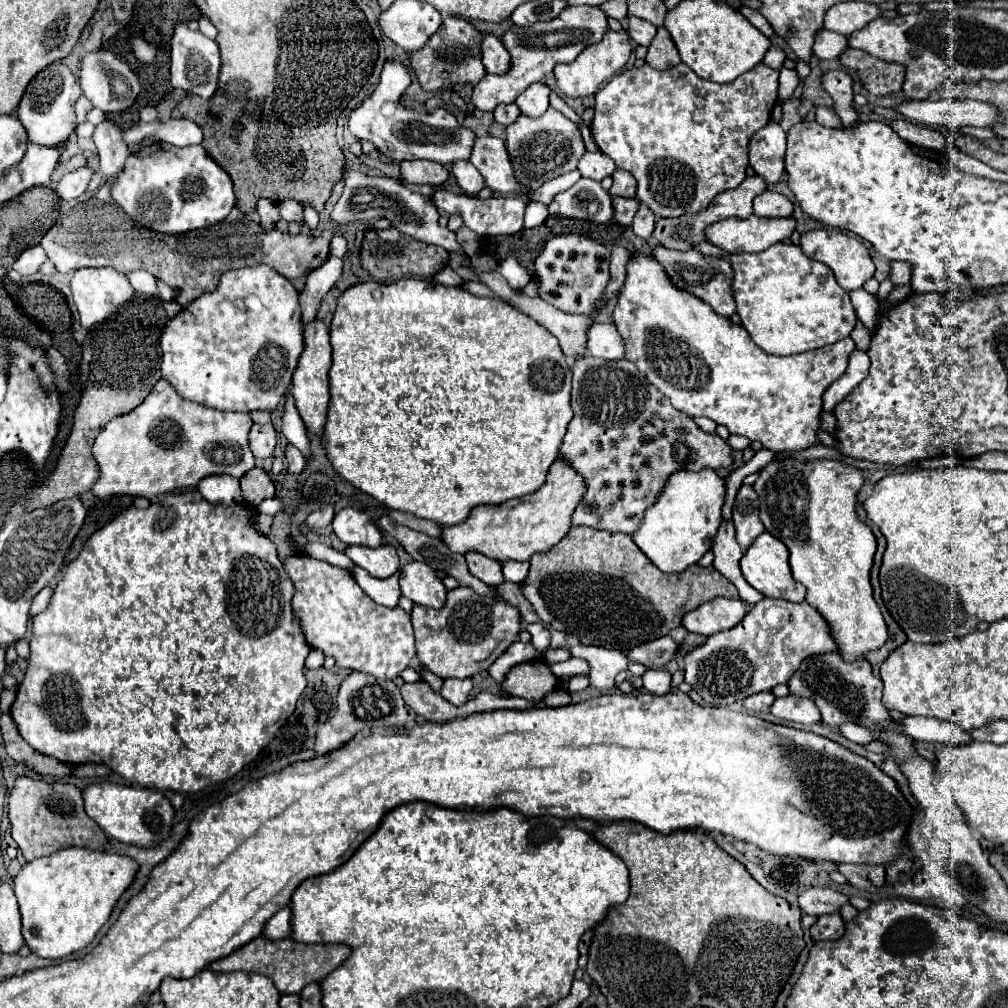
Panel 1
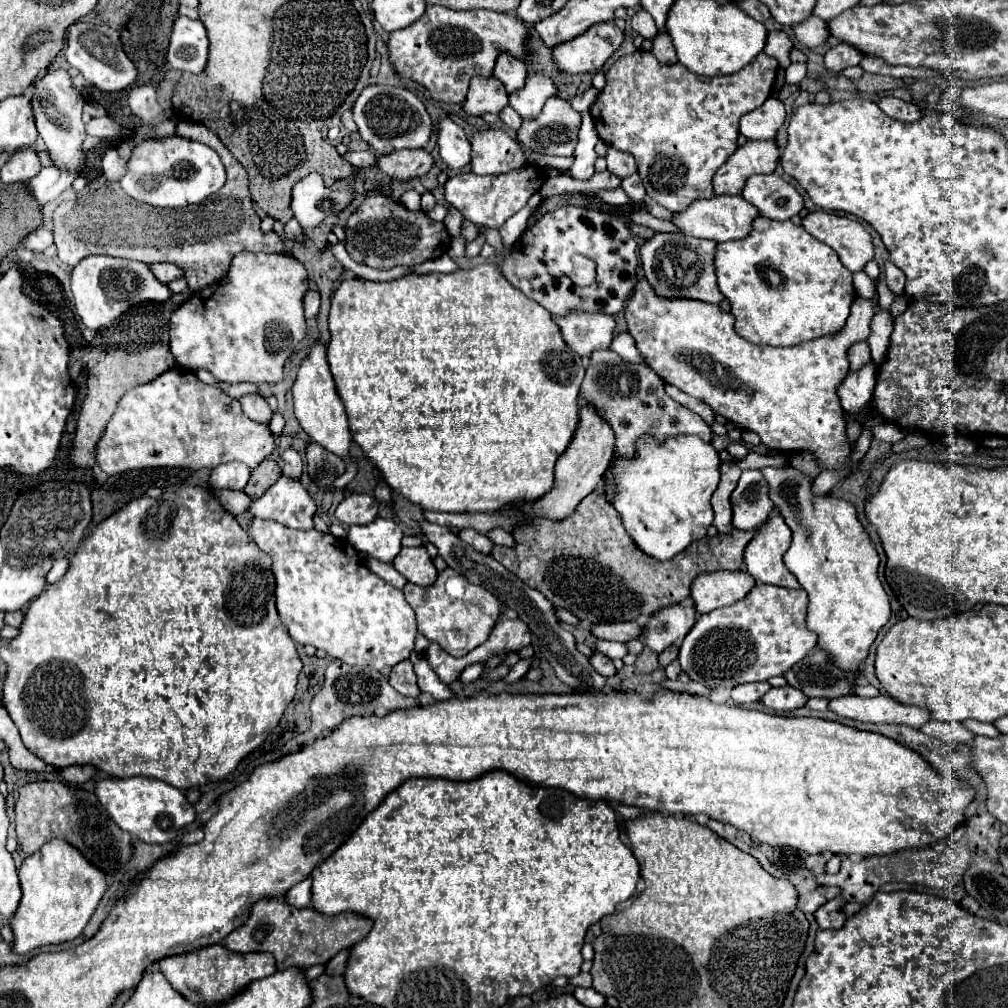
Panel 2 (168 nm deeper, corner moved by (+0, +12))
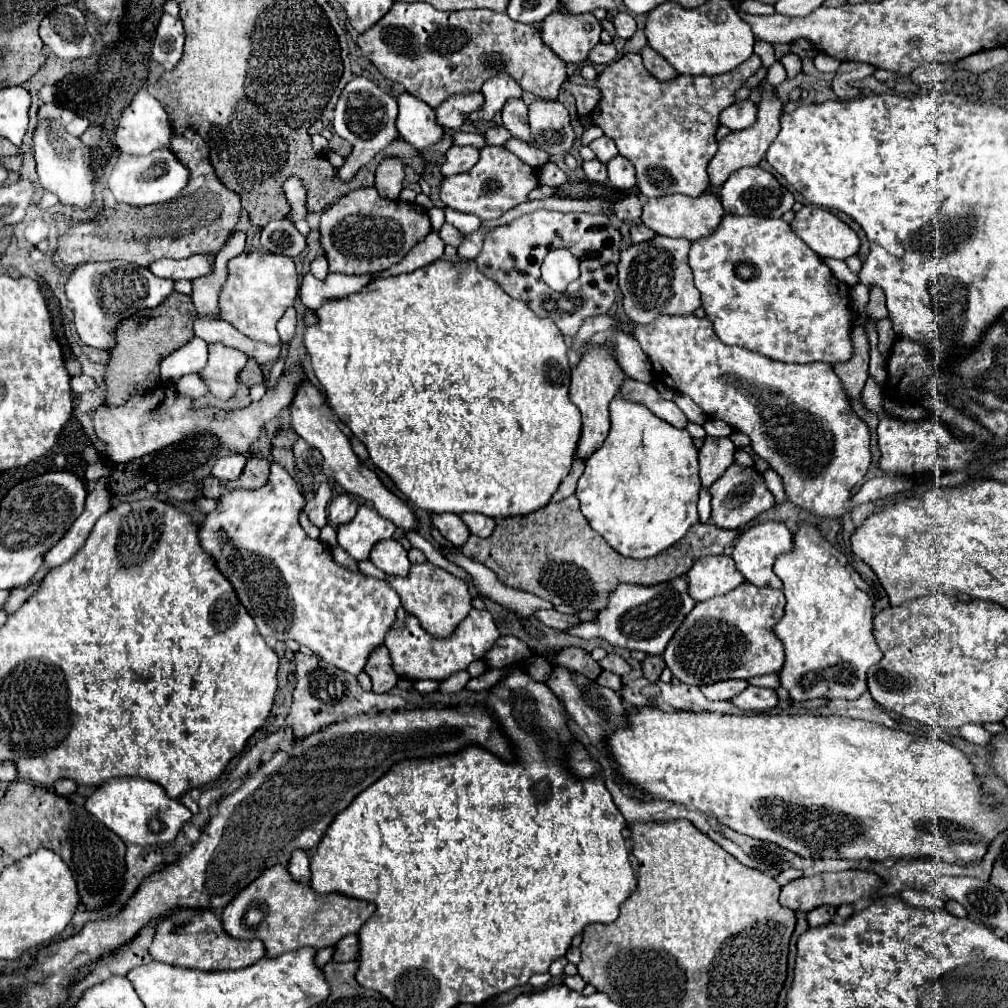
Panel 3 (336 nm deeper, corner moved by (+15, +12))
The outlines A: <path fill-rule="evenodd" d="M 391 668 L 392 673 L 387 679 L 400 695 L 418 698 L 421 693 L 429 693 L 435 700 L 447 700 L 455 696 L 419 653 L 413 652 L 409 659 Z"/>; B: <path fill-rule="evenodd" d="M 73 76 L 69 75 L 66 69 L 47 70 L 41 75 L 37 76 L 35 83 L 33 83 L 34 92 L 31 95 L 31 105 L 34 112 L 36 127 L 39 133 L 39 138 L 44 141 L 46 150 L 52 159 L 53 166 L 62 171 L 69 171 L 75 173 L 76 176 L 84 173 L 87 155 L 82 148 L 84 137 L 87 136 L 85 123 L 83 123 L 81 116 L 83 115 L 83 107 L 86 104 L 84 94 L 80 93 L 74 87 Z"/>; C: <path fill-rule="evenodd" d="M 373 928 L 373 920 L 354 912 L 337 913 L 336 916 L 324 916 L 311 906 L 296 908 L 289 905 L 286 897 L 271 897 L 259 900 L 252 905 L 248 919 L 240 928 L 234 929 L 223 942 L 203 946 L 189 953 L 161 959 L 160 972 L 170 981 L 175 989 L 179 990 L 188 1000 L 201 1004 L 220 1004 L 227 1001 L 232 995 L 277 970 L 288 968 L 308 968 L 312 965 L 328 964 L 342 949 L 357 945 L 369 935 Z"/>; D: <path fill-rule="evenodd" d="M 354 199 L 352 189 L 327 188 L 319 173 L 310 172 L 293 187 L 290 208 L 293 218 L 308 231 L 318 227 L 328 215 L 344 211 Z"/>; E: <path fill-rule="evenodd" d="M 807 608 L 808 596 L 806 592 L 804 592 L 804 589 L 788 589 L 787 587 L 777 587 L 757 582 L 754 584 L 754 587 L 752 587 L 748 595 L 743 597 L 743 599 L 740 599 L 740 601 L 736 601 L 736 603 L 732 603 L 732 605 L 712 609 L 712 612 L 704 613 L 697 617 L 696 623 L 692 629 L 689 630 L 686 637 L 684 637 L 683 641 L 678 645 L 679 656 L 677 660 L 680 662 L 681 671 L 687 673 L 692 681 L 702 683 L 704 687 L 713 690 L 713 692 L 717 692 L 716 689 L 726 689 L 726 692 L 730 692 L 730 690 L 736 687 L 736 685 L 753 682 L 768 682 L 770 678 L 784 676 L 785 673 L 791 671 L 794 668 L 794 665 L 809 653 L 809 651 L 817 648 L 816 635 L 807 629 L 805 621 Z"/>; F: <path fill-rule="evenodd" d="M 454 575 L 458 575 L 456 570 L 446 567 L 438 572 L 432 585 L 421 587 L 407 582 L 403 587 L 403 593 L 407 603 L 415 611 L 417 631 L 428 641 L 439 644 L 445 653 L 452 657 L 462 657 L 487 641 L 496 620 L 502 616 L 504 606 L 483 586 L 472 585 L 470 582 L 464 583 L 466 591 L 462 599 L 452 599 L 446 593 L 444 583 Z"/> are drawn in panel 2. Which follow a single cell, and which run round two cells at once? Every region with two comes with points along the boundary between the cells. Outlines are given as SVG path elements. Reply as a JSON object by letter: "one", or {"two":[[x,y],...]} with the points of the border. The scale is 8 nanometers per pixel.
{"A":{"two":[[410,658],[416,676],[416,684],[421,692]]},"B":"one","C":{"two":[[223,942],[227,948],[235,952],[266,951],[273,957],[277,969]]},"D":"one","E":"one","F":"one"}

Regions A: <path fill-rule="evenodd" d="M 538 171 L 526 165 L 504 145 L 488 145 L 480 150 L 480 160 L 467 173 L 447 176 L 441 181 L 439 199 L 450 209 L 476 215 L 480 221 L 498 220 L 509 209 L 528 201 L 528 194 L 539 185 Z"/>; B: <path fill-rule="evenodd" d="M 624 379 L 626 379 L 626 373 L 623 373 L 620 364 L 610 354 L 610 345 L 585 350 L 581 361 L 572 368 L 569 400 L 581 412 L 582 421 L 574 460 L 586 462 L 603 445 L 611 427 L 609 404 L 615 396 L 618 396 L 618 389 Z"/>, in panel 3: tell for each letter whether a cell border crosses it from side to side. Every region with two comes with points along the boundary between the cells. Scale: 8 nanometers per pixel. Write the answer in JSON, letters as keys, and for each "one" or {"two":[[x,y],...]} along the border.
{"A":"one","B":"one"}

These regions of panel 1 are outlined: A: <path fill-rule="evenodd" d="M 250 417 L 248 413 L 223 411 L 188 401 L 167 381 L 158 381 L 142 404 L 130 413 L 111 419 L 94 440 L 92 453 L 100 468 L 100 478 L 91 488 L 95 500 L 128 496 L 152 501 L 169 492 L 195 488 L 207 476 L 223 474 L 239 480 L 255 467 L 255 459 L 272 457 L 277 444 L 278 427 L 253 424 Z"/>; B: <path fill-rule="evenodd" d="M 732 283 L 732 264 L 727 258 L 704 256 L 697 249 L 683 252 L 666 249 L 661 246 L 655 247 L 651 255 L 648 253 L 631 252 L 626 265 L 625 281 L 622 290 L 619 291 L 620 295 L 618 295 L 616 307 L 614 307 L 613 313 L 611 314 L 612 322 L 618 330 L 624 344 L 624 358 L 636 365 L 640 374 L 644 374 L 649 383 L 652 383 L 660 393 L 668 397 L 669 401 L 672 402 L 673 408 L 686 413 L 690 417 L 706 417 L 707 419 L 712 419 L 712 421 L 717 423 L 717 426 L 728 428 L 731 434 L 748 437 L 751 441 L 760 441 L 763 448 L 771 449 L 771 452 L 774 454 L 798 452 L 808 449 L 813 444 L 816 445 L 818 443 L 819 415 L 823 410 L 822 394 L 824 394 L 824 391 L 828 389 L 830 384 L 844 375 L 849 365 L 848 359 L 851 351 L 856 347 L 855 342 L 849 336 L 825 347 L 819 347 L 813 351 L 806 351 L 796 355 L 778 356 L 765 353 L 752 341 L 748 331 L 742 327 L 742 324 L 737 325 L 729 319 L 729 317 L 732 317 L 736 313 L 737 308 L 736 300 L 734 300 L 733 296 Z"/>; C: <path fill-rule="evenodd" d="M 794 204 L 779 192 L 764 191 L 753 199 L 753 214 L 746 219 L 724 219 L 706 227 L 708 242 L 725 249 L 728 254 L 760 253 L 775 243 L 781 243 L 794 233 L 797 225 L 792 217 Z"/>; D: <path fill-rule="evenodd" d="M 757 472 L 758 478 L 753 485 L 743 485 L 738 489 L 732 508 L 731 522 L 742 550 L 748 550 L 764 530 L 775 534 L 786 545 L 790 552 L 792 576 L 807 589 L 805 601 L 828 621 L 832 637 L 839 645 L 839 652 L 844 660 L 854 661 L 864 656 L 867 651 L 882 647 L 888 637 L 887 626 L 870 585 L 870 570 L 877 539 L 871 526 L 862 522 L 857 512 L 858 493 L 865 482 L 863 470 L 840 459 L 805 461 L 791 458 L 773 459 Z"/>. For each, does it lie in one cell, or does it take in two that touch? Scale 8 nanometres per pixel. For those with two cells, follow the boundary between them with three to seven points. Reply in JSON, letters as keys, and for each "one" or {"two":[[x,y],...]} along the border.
{"A":{"two":[[253,424],[249,428],[248,446],[255,458]]},"B":{"two":[[653,253],[655,259],[678,287],[707,302],[720,315],[728,318]]},"C":{"two":[[752,214],[763,217],[791,216]]},"D":{"two":[[751,485],[758,497],[759,521],[765,529]]}}

